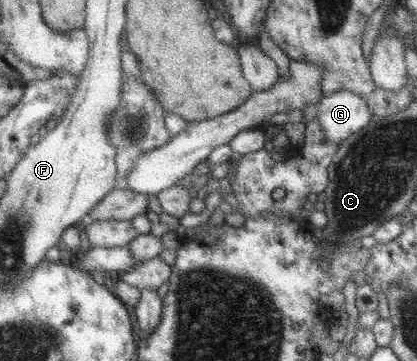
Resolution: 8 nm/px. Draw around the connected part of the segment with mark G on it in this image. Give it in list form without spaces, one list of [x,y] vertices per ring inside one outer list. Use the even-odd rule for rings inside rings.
[[[349,91],[324,95],[316,107],[315,119],[323,128],[324,138],[337,145],[355,131],[365,127],[370,120],[364,99]]]

